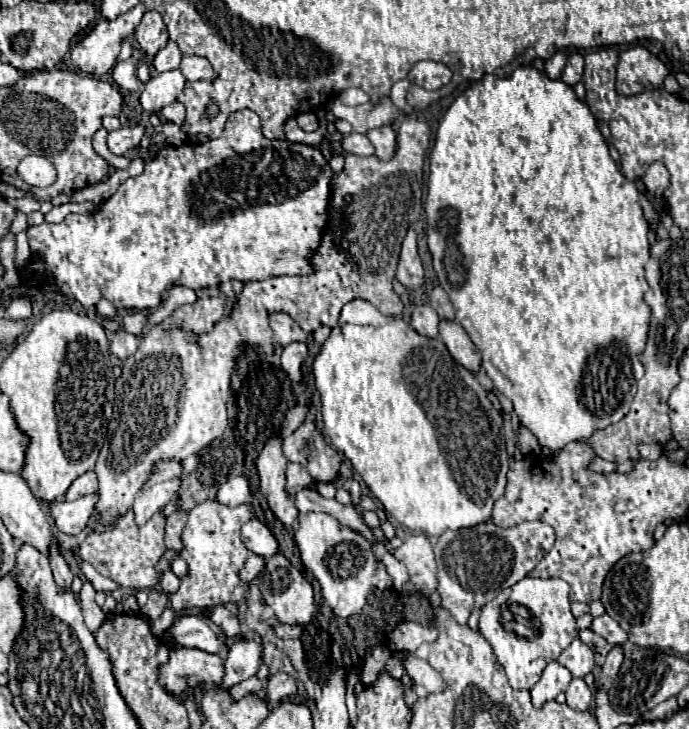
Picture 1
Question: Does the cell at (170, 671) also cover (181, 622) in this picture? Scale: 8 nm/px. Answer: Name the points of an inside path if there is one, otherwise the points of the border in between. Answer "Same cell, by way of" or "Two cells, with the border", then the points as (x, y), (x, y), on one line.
Two cells, with the border (177, 645), (182, 647), (201, 649), (202, 651), (206, 651), (206, 653), (220, 654), (224, 657)

